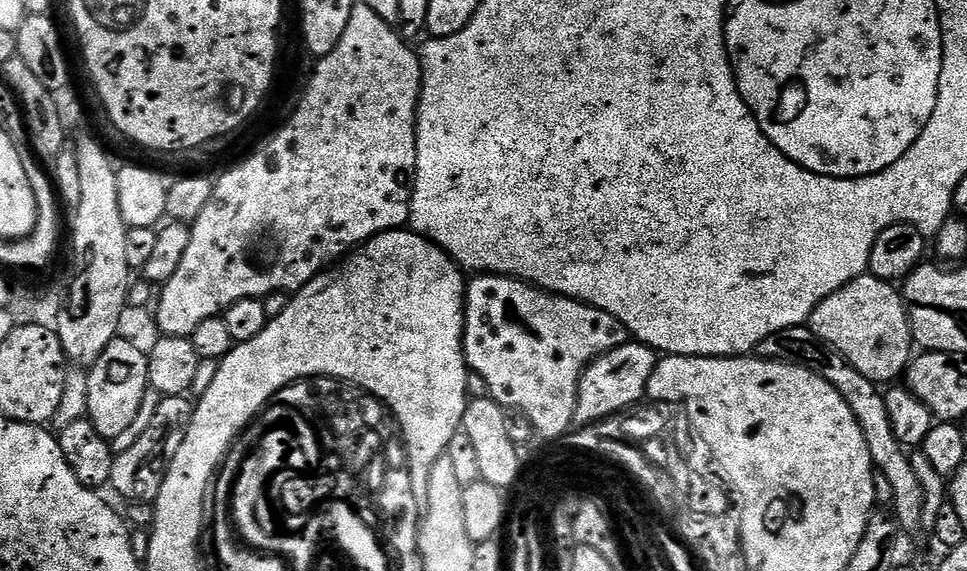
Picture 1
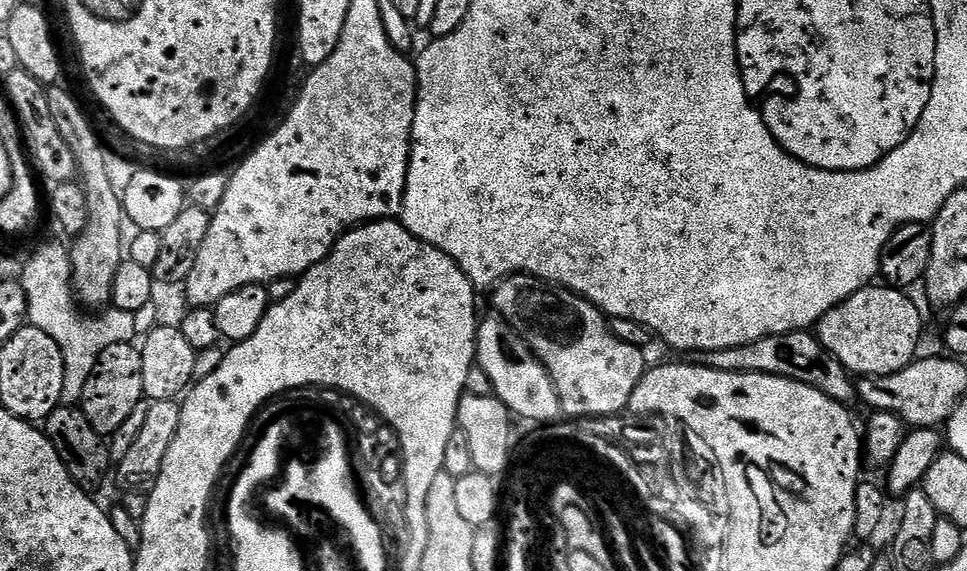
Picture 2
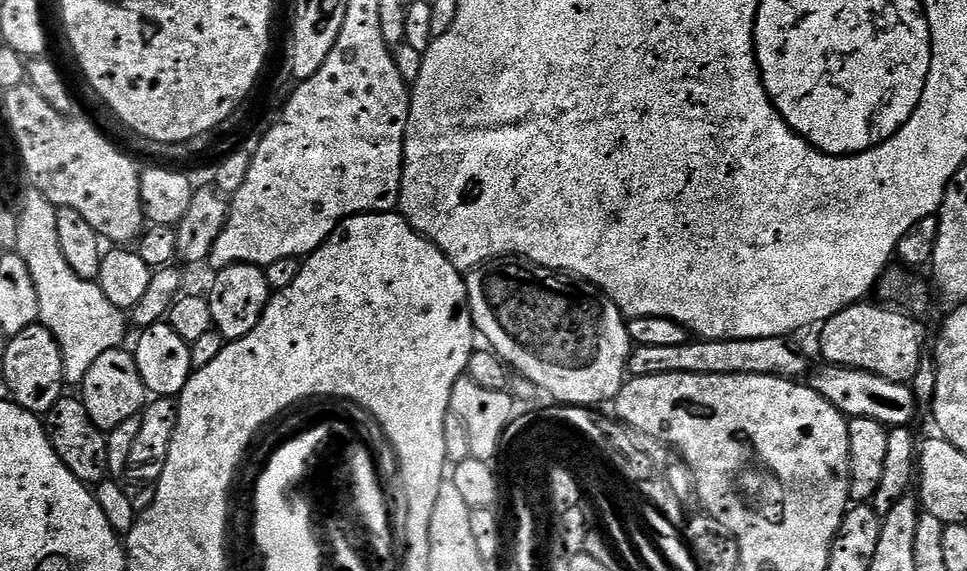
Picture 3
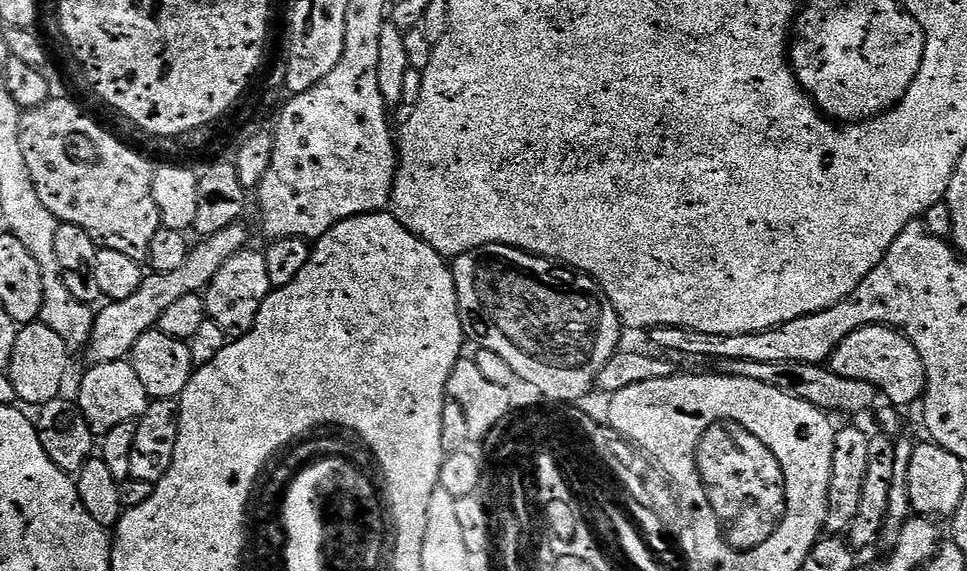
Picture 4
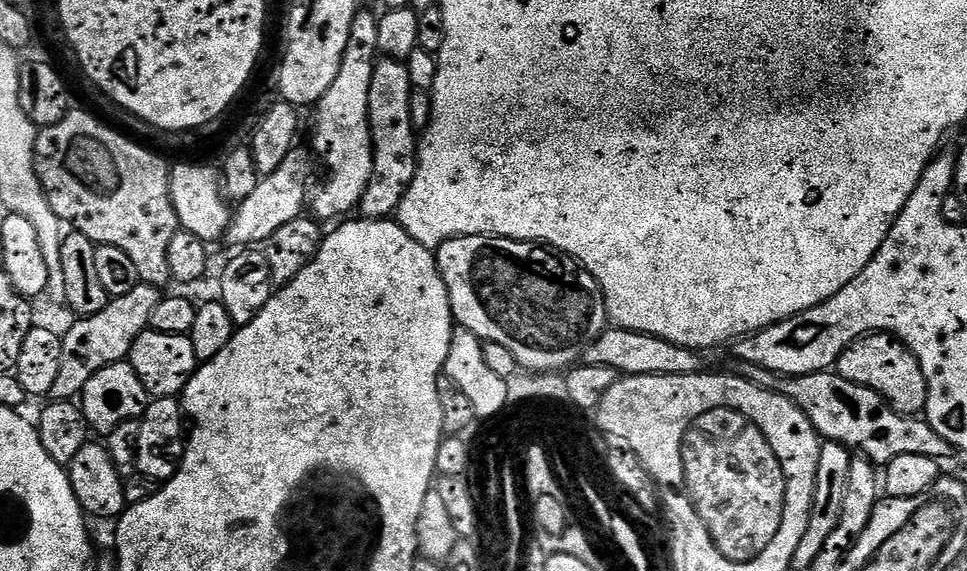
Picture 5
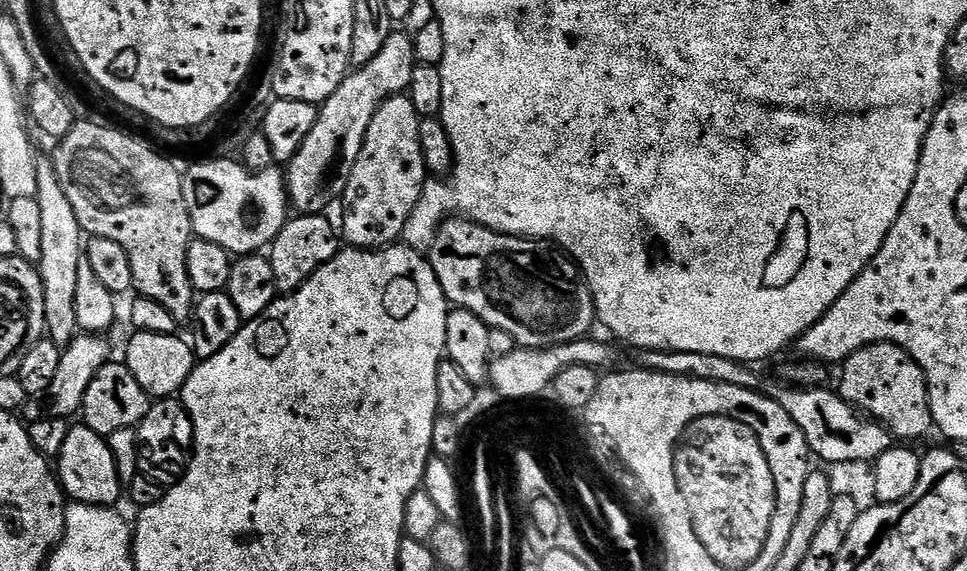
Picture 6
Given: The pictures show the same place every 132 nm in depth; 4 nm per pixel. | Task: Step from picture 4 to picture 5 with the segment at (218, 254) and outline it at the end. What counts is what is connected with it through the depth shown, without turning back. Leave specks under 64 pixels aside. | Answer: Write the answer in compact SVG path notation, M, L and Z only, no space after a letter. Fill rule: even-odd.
M292 151L284 159L282 166L274 170L274 174L261 176L250 198L235 205L232 221L228 224L226 240L232 244L240 244L236 246L260 246L268 241L274 230L286 226L286 222L294 222L294 218L305 215L306 205L310 200L308 183L312 180L313 157L307 151L300 151ZM140 283L126 294L111 297L108 304L98 310L98 314L79 317L75 321L77 324L68 333L63 333L62 370L58 370L51 399L75 401L84 391L86 382L90 382L98 370L127 361L136 339L149 331L150 314L154 314L154 306L158 306L161 295L161 289Z

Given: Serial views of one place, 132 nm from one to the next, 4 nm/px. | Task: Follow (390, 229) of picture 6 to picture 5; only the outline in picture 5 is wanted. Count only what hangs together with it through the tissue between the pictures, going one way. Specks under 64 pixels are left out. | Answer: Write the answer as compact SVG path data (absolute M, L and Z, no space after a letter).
M377 59L374 78L370 78L370 106L368 121L372 135L374 170L370 182L360 199L361 217L382 220L391 217L399 209L418 166L418 129L411 121L411 96L414 89L410 82L410 70L402 60Z

